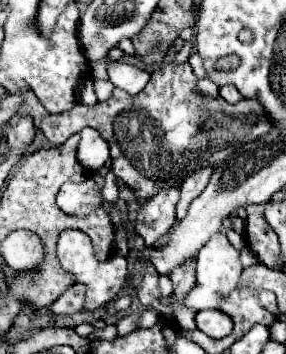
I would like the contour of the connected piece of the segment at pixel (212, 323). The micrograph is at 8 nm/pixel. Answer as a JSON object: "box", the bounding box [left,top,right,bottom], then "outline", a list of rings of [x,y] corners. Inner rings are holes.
{"box":[194,310,232,338],"outline":[[[204,310],[204,312],[198,312],[194,316],[196,320],[196,328],[202,330],[206,336],[210,338],[224,338],[232,332],[232,320],[230,316],[226,316],[224,312],[220,310]]]}

